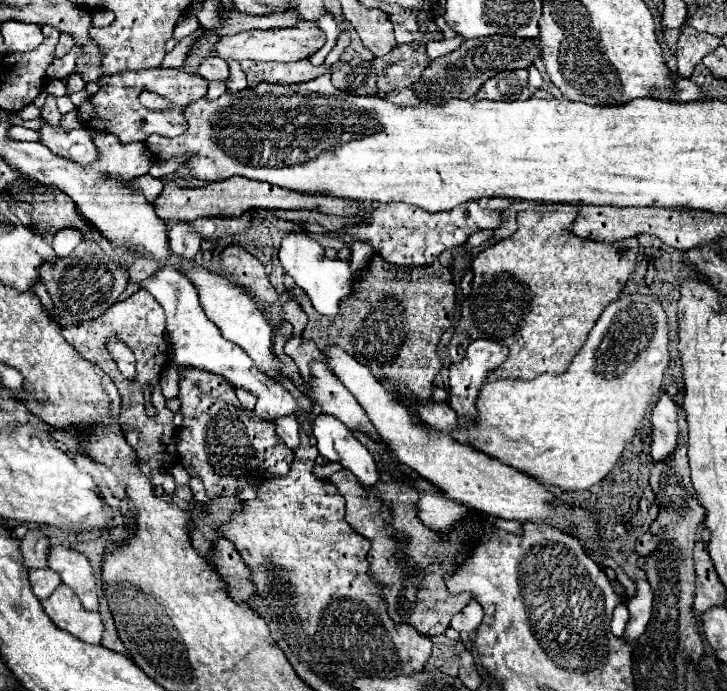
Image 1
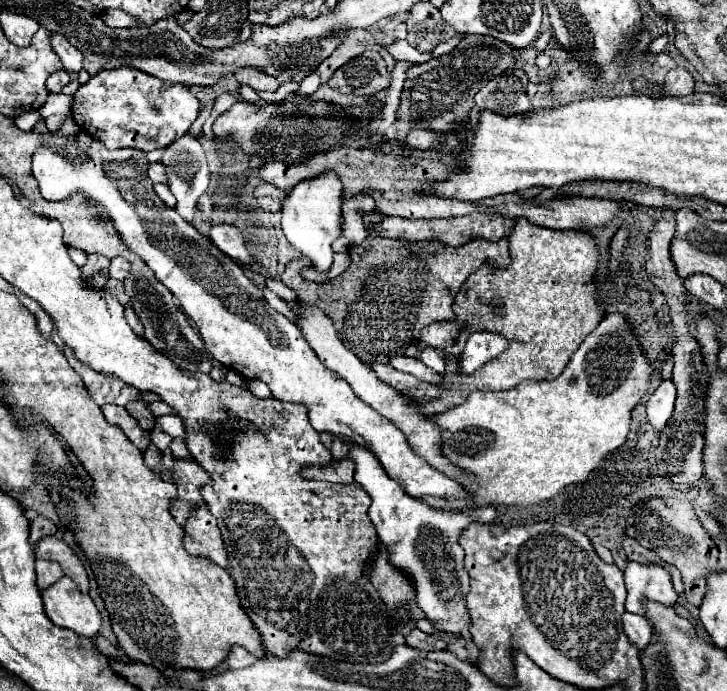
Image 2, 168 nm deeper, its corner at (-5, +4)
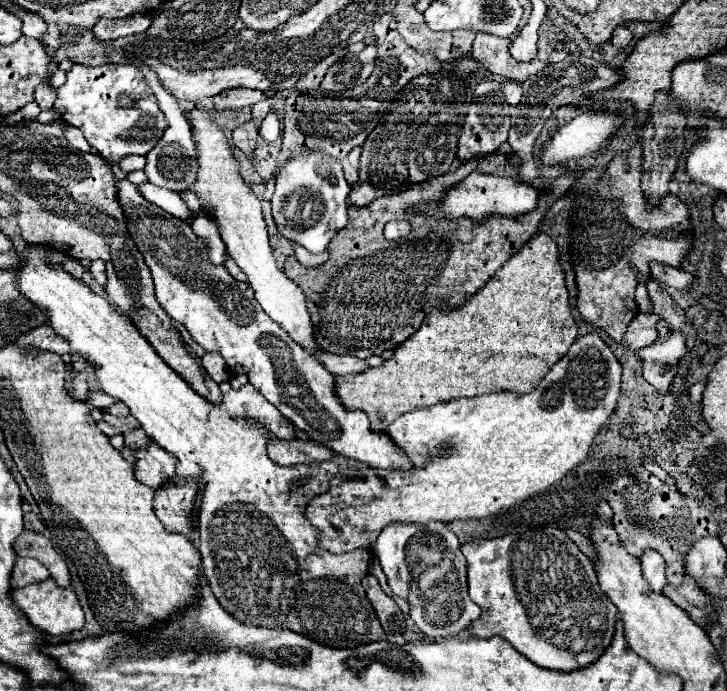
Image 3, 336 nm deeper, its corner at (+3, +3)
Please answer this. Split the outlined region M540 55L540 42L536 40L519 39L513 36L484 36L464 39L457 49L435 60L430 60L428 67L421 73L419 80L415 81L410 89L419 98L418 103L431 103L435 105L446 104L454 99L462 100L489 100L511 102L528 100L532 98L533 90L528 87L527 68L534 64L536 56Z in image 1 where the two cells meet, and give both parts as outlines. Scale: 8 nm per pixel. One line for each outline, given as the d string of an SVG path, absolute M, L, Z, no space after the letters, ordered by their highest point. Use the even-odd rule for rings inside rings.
M501 35L464 39L453 52L430 60L428 67L410 89L419 98L418 103L441 105L454 99L473 100L474 94L479 92L484 82L500 72L530 68L538 55L540 55L538 39L526 40Z
M517 69L500 72L481 86L474 101L489 100L511 102L532 98L533 90L528 87L528 71Z

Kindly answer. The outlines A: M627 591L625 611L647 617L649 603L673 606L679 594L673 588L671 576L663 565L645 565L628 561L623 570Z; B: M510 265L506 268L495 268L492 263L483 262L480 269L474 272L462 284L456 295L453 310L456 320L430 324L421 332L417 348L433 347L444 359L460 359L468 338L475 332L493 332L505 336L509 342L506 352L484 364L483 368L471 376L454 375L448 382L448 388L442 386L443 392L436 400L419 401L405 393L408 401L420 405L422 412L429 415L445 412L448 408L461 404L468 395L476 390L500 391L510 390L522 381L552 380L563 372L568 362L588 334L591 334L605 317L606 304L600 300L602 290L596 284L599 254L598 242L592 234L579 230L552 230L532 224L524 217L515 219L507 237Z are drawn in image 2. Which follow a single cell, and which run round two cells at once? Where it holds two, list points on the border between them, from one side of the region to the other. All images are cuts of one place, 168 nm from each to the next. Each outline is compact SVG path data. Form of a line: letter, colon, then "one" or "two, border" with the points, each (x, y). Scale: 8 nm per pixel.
A: one
B: one

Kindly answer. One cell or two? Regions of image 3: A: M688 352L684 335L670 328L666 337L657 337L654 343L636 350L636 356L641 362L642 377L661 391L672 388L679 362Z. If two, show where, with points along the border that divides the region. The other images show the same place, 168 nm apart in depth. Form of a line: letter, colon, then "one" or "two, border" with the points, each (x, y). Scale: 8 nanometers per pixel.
A: one

